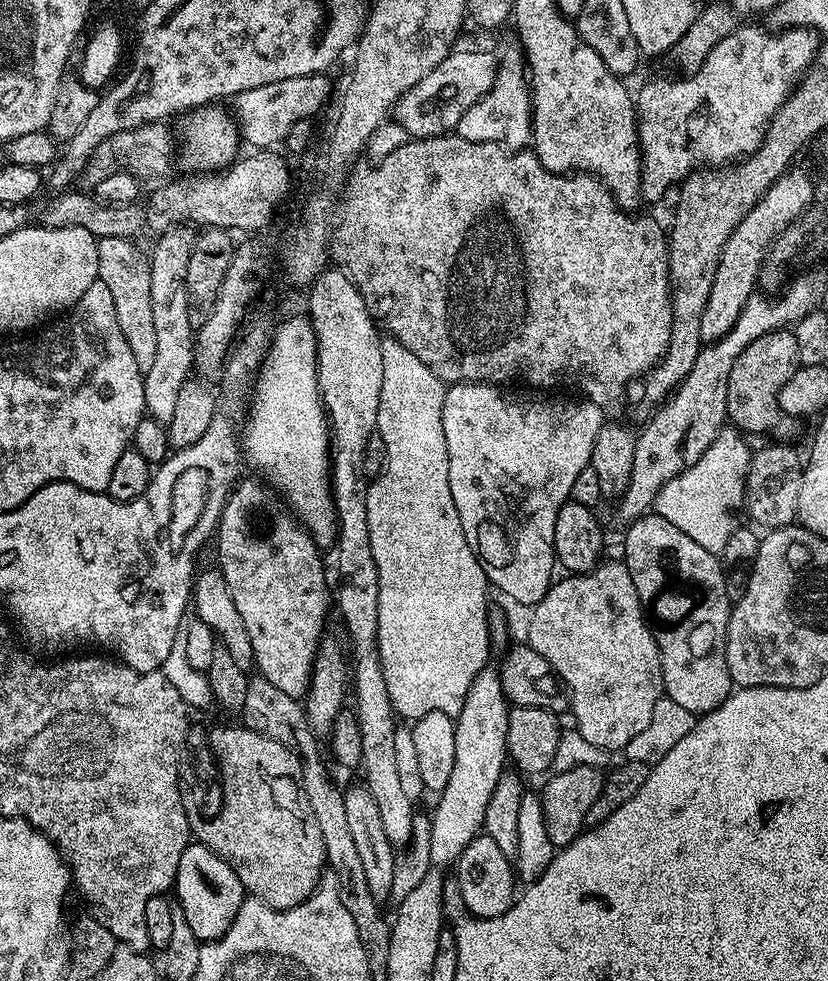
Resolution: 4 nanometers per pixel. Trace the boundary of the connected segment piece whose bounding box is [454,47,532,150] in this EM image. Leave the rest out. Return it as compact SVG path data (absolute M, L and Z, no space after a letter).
M519 47L499 53L494 86L462 118L458 118L455 135L470 142L494 142L509 150L524 150L532 139L532 90L526 75L524 53Z

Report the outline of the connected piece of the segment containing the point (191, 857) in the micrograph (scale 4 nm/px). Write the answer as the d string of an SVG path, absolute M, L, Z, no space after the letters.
M199 842L189 843L188 848L182 850L182 858L178 858L175 892L174 900L186 918L186 926L190 926L190 930L194 930L194 938L202 942L222 938L222 934L230 930L246 899L238 874L234 874L228 863L214 854L214 850Z

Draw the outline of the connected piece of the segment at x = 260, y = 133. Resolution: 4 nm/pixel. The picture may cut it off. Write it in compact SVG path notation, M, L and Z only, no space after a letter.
M324 74L302 78L282 78L282 82L270 82L266 86L254 86L254 90L239 92L234 98L234 119L243 143L253 144L256 150L272 150L283 145L290 134L290 126L299 120L312 120L315 112L328 100L332 92L329 77Z

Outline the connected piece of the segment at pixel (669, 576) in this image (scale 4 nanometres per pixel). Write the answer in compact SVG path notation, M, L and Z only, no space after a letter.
M645 514L638 517L637 520L631 521L627 525L627 528L628 533L624 536L624 556L622 555L622 563L630 570L630 578L634 578L636 592L640 595L640 604L644 607L645 613L647 613L648 627L652 629L652 637L656 639L656 645L660 651L664 691L674 702L678 702L678 706L682 706L686 710L697 714L712 712L727 696L732 695L734 691L734 685L726 666L726 650L724 649L726 646L726 634L728 633L728 619L732 613L733 601L730 599L728 583L724 577L721 561L718 559L717 553L710 550L702 550L702 546L698 546L698 542L694 542L694 538L682 534L682 530L678 530L678 526L666 522L666 518L662 518L661 516Z

